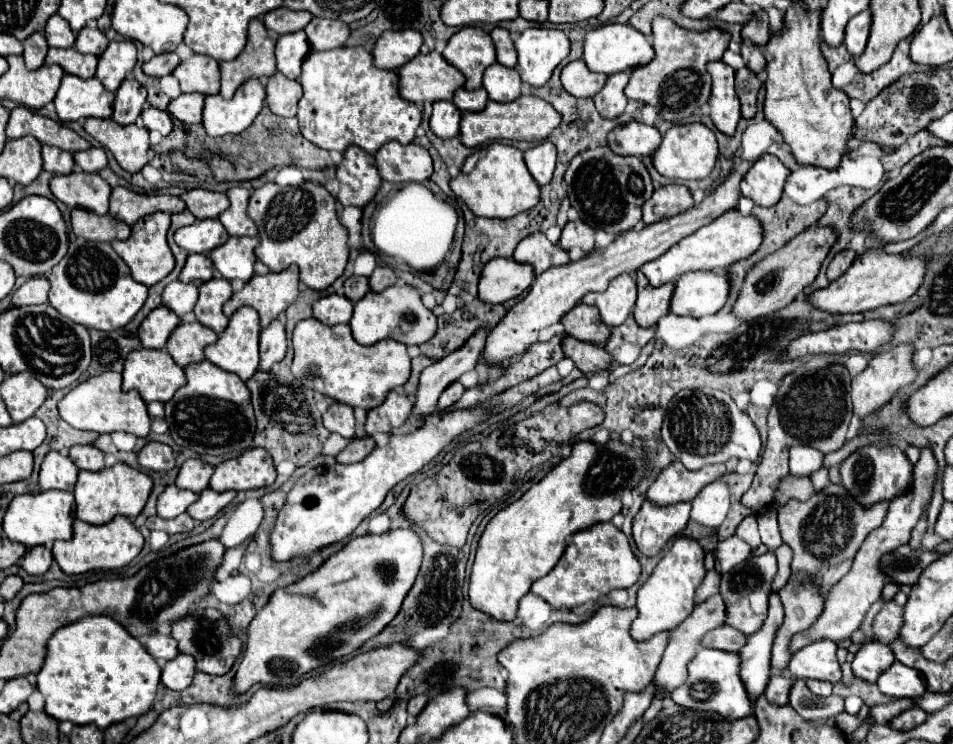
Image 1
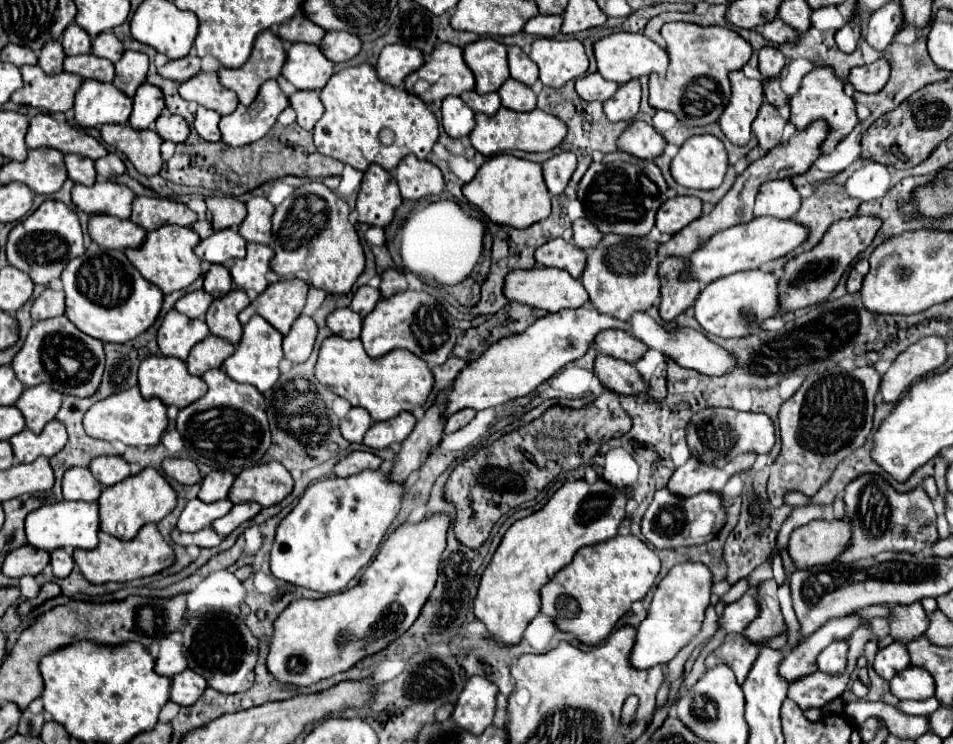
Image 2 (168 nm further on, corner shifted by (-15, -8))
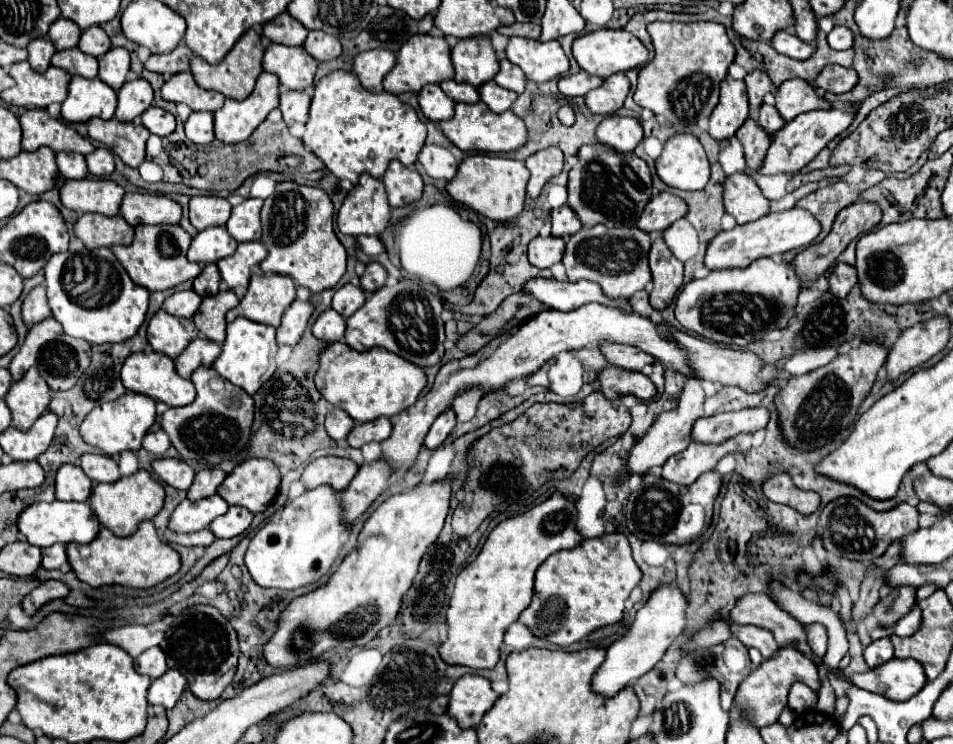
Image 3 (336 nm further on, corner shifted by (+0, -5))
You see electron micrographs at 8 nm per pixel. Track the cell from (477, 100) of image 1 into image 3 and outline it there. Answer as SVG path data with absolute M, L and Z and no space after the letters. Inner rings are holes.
M442 81L440 83L442 91L452 99L452 101L462 101L462 103L476 103L478 97L478 89L468 85L468 83L456 83L456 81Z

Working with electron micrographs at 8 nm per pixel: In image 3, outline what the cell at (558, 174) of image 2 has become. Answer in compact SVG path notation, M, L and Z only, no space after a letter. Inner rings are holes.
M548 147L548 149L542 149L540 153L530 155L524 163L526 163L528 171L530 171L528 195L538 197L542 187L544 187L544 183L562 171L564 155L556 147Z

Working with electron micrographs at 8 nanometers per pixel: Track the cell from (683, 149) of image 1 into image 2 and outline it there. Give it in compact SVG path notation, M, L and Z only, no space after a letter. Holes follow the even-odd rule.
M711 134L691 136L671 160L671 176L677 184L695 190L713 190L723 182L727 172L727 150Z

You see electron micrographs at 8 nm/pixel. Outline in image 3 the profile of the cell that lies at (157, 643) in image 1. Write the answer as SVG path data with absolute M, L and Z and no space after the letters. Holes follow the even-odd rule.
M150 647L144 653L140 653L134 659L134 669L140 675L148 675L150 679L158 679L160 675L164 675L168 667L166 667L166 657L164 657L162 649L160 647Z

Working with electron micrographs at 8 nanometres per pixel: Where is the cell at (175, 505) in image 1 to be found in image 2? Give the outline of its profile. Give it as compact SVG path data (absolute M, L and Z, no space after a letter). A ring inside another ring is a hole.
M199 498L189 500L187 506L185 506L185 510L179 516L177 528L181 532L197 532L197 530L209 526L219 516L225 516L231 510L231 506L233 504L227 498L219 500L219 502L213 502L213 504L205 504Z

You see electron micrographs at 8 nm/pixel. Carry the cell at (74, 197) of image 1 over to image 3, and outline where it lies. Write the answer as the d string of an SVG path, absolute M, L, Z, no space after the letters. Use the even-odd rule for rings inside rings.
M78 179L66 181L60 189L62 205L78 213L100 213L114 217L120 213L124 189L114 181Z

